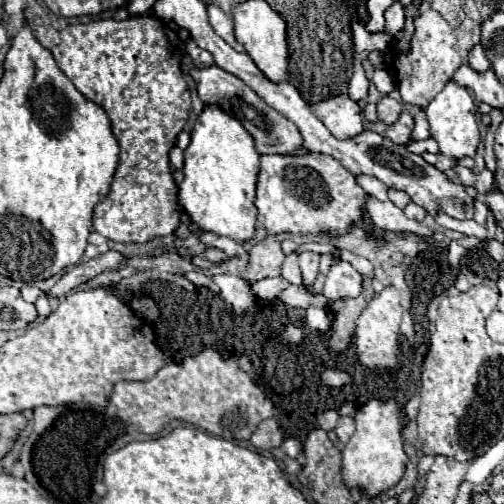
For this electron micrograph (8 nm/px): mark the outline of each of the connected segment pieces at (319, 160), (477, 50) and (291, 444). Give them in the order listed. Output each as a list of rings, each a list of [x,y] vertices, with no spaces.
[[[308,153],[304,157],[292,155],[262,155],[254,205],[258,209],[258,223],[268,233],[276,235],[290,231],[294,235],[310,233],[346,233],[346,229],[362,217],[366,191],[356,183],[354,175],[340,165],[340,161]]]
[[[474,45],[474,47],[468,51],[468,63],[472,65],[472,69],[478,69],[478,71],[484,71],[484,69],[491,67],[491,63],[486,59],[484,49],[482,49],[480,45]]]
[[[288,437],[288,439],[282,443],[282,451],[284,451],[288,457],[292,457],[292,459],[300,457],[300,455],[302,455],[302,443],[300,443],[300,439],[298,439],[298,437]]]

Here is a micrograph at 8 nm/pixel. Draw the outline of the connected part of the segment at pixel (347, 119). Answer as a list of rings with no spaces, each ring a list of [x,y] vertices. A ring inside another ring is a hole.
[[[336,95],[310,107],[336,139],[352,139],[364,131],[360,105],[348,95]]]

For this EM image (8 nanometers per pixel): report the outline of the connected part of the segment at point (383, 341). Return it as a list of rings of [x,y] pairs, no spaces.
[[[392,285],[384,287],[382,291],[374,293],[372,301],[366,305],[362,315],[358,317],[356,325],[356,353],[360,363],[366,367],[382,373],[388,367],[398,365],[398,329],[402,321],[402,305],[400,305],[400,291]]]

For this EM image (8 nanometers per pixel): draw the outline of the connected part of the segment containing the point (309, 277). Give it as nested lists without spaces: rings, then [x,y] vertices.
[[[302,253],[300,255],[300,269],[302,269],[302,277],[304,277],[304,283],[312,285],[316,275],[318,275],[318,263],[320,263],[320,255],[318,253]]]

